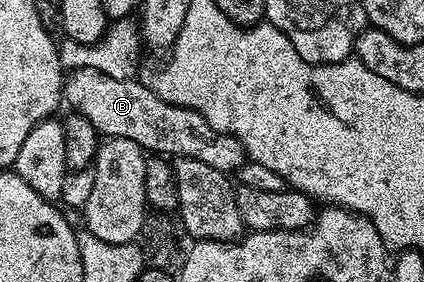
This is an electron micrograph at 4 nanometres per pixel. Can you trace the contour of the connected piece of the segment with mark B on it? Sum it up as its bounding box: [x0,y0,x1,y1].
[63,68,246,173]

